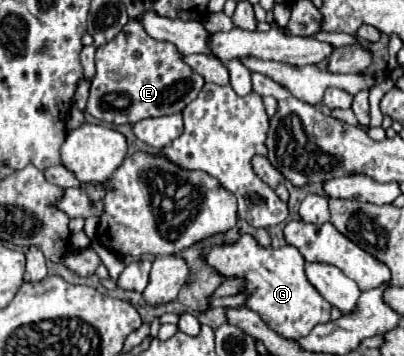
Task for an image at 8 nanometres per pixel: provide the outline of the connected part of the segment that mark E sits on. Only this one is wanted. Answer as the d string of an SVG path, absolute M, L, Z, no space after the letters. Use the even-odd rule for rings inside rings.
M129 20L111 42L97 48L95 64L97 74L91 80L85 112L113 126L135 124L149 116L177 114L197 98L205 84L197 72L183 64L173 44L163 44L147 36L137 20Z

